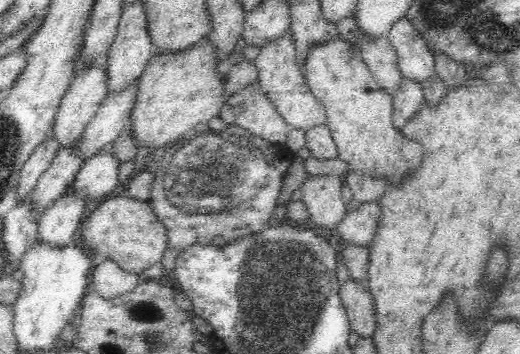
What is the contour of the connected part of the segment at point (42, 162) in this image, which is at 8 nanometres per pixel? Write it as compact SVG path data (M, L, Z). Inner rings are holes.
M53 128L34 148L20 171L20 179L17 184L18 204L30 198L31 191L35 188L39 177L50 167L51 161L58 151L59 143L57 143L57 139L53 137L52 133Z

